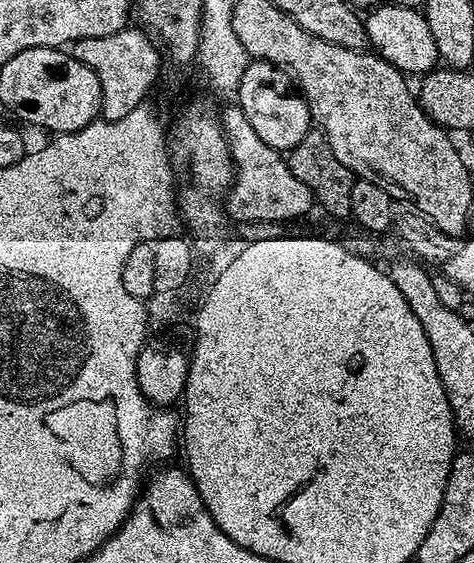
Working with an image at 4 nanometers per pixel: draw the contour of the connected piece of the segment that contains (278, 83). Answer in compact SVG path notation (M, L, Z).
M251 61L248 64L236 89L236 95L237 107L240 107L250 126L257 131L258 138L271 149L286 154L311 131L307 101L293 88L285 73L268 61Z

